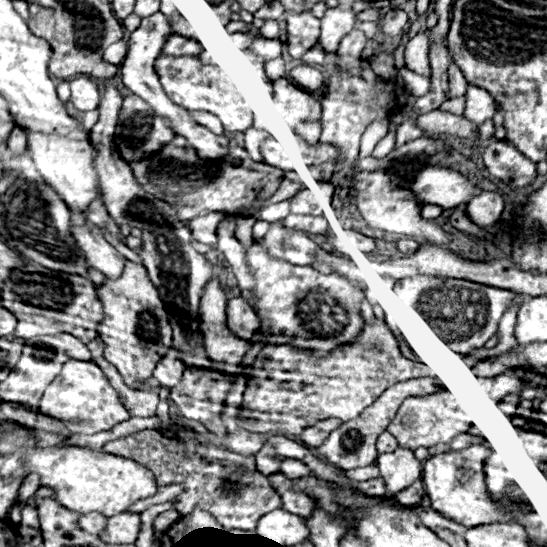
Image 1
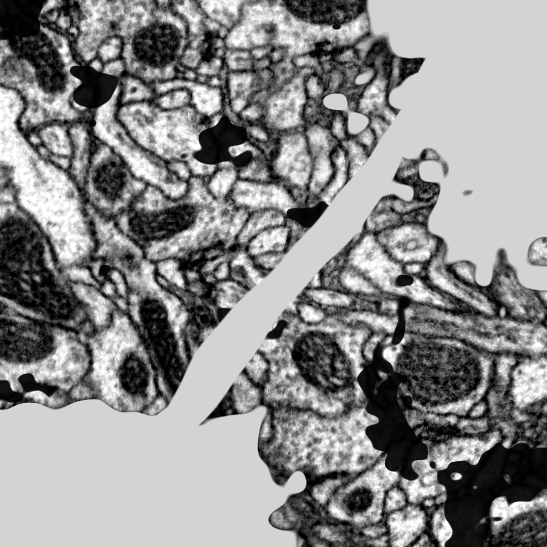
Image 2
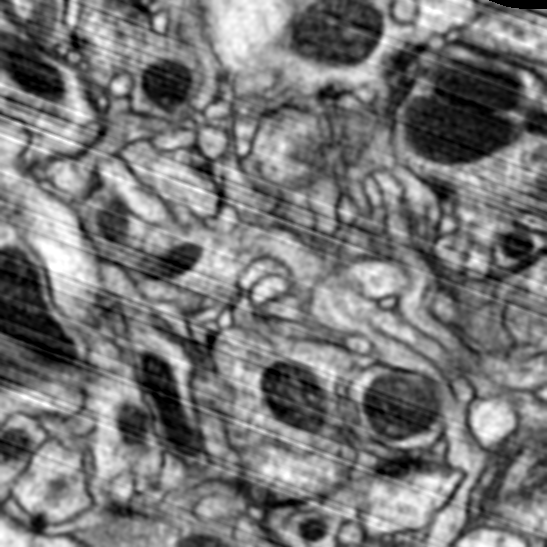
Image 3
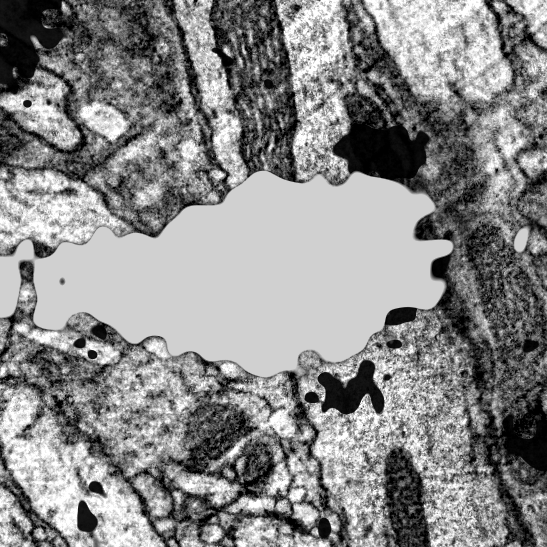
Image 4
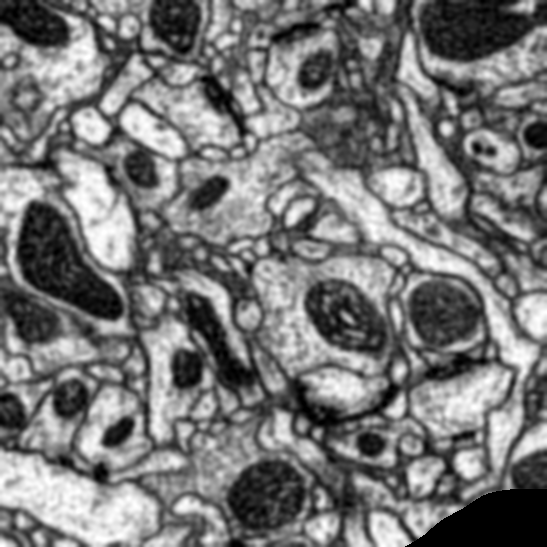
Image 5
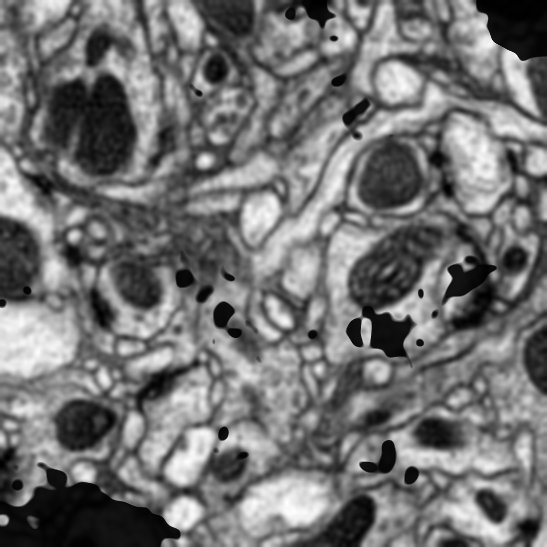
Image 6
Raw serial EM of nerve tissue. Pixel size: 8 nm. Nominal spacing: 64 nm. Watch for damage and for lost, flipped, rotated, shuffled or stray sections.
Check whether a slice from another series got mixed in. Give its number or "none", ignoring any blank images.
4

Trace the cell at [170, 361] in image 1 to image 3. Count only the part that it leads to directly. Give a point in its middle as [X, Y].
[151, 462]

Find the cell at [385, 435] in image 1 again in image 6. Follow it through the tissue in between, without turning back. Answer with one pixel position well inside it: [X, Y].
[522, 218]

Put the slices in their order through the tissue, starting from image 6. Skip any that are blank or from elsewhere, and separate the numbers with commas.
6, 5, 3, 2, 1

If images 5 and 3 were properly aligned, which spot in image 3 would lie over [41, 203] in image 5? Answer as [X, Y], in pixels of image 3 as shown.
[13, 248]

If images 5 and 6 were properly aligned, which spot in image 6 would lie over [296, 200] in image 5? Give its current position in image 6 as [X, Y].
[267, 316]

